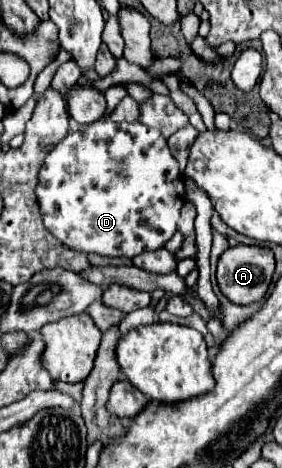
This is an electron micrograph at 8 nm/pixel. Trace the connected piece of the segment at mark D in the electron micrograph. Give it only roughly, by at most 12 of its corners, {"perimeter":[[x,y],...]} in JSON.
{"perimeter":[[96,121],[46,157],[46,229],[108,257],[176,233],[166,139]]}

